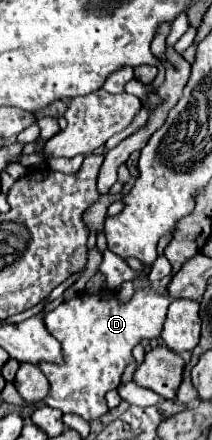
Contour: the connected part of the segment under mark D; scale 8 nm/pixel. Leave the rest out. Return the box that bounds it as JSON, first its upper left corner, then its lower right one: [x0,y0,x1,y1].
[39,287,171,421]

